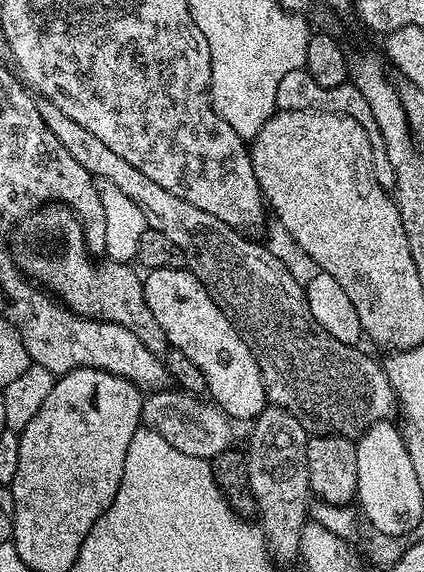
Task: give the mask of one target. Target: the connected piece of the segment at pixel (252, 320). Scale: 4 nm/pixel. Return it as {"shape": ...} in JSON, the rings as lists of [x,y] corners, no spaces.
{"shape":[[[40,99],[37,100],[36,106],[38,107],[38,115],[42,115],[46,127],[50,127],[50,131],[54,131],[58,143],[62,143],[62,147],[66,147],[66,151],[70,151],[70,155],[74,155],[74,159],[78,159],[78,163],[82,163],[82,167],[86,167],[86,171],[90,171],[93,178],[106,183],[114,183],[114,187],[118,187],[118,191],[123,191],[129,199],[134,199],[134,203],[138,203],[138,207],[142,207],[142,215],[146,219],[148,228],[154,231],[162,231],[174,243],[178,243],[178,247],[182,247],[182,251],[188,260],[187,268],[204,284],[206,291],[214,299],[214,303],[218,303],[218,307],[226,315],[226,319],[230,319],[232,326],[239,331],[241,339],[246,343],[246,347],[250,347],[250,351],[256,356],[256,362],[264,380],[264,391],[267,400],[271,404],[278,406],[279,409],[285,409],[294,419],[298,419],[298,423],[302,425],[308,434],[318,437],[325,437],[328,433],[338,433],[342,437],[356,439],[359,438],[365,429],[370,429],[374,422],[387,421],[393,416],[392,412],[397,412],[396,393],[392,389],[390,379],[384,373],[383,364],[379,360],[375,361],[370,354],[363,353],[363,348],[347,345],[346,343],[338,343],[338,339],[334,339],[334,335],[322,331],[322,327],[310,315],[310,307],[304,294],[304,285],[297,282],[290,271],[259,240],[258,242],[251,241],[248,238],[251,236],[231,229],[226,223],[222,223],[222,219],[218,219],[214,215],[206,215],[206,211],[186,203],[186,199],[178,199],[178,195],[170,195],[170,191],[158,187],[158,183],[154,183],[154,179],[148,178],[147,175],[142,175],[142,171],[138,171],[138,167],[133,167],[132,164],[126,163],[126,159],[122,159],[122,155],[114,155],[114,151],[110,151],[110,147],[106,147],[106,143],[102,143],[102,139],[98,139],[98,135],[90,135],[90,131],[78,127],[78,123],[74,123],[74,119],[70,119],[70,115],[62,115],[62,111],[58,111],[58,107],[54,107],[54,103]]]}

